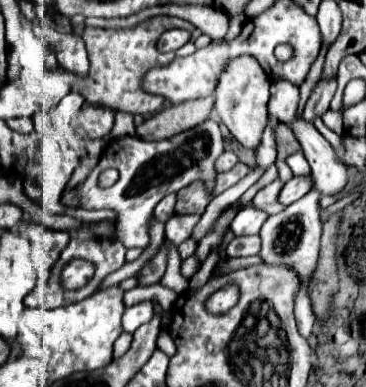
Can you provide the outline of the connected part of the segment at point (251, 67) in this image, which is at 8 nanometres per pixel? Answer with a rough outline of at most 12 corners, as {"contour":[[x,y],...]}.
{"contour":[[249,55],[231,59],[215,115],[247,149],[268,124],[269,79]]}

